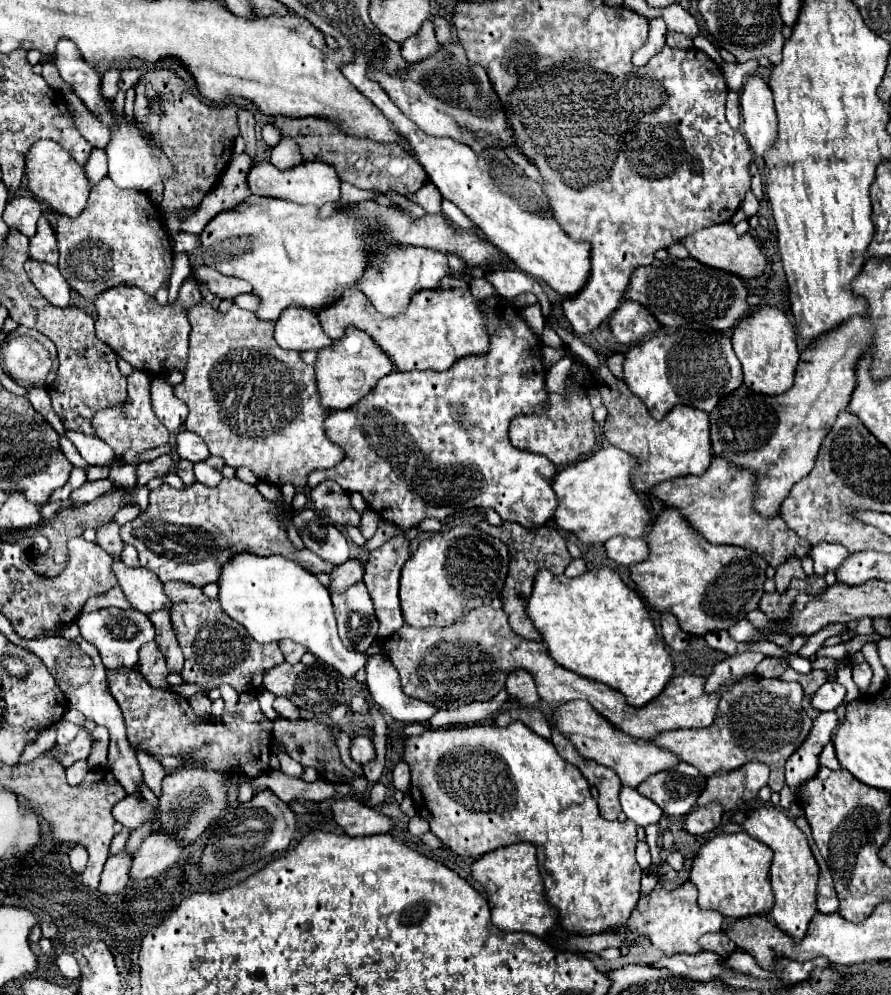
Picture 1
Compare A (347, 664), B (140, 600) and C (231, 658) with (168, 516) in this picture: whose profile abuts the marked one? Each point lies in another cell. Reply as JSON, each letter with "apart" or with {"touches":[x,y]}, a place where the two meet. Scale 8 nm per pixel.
{"A":{"touches":[267,556]},"B":{"touches":[153,573]},"C":{"touches":[184,582]}}

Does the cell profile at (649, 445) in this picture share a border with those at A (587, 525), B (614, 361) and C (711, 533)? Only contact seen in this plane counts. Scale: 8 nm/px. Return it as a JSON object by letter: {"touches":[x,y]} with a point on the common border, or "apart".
{"A":{"touches":[635,470]},"B":{"touches":[611,372]},"C":{"touches":[682,476]}}

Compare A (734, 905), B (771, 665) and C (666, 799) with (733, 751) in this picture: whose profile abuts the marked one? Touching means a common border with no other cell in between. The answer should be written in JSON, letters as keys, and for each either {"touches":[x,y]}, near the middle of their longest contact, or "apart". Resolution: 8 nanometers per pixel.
{"A":"apart","B":{"touches":[765,677]},"C":{"touches":[695,767]}}

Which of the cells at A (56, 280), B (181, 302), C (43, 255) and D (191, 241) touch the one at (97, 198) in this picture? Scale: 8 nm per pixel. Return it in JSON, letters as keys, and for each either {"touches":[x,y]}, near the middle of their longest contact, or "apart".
{"A":{"touches":[65,279]},"B":{"touches":[128,286]},"C":{"touches":[56,246]},"D":{"touches":[170,244]}}

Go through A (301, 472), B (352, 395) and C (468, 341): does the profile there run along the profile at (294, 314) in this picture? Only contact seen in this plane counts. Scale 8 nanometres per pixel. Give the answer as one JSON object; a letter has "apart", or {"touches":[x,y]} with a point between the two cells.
{"A":{"touches":[279,344]},"B":{"touches":[325,347]},"C":{"touches":[322,327]}}

